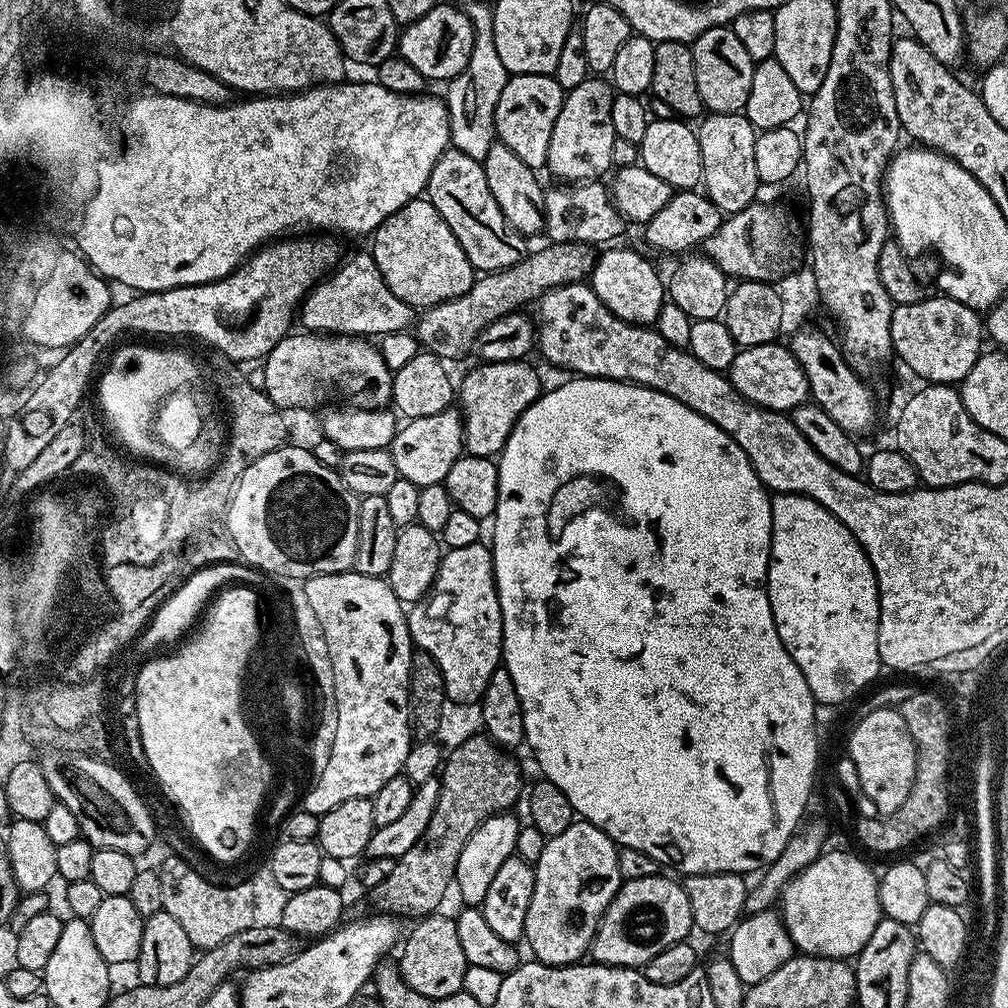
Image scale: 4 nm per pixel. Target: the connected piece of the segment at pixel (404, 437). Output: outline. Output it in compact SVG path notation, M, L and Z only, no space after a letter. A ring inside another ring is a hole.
M449 406L445 412L430 414L430 418L407 421L392 439L390 451L400 478L416 484L419 489L431 484L443 484L450 466L465 451L463 415Z

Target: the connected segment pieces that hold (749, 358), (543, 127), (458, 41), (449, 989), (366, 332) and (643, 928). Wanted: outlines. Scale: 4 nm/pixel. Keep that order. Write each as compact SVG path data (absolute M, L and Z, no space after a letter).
M780 342L740 348L730 369L730 379L733 388L737 388L751 404L756 404L760 408L769 408L775 412L791 413L805 403L810 396L806 374L802 370L802 366L798 366L798 358L794 358L791 347L784 345L783 348Z
M512 74L502 86L502 98L498 98L496 107L496 135L530 168L540 170L547 165L550 134L554 134L565 91L552 74Z
M437 4L422 18L403 25L398 36L398 55L410 62L422 74L425 81L453 80L466 66L472 57L472 48L476 44L476 31L472 28L472 19L463 7L455 8L452 4Z
M435 912L419 919L415 924L417 925L411 930L408 938L406 936L403 941L403 944L405 943L404 950L400 960L398 959L398 967L403 980L416 993L435 1000L450 997L454 993L463 991L465 972L470 965L465 956L465 950L462 949L461 936L458 934L455 919L451 915L444 916L442 912Z
M371 251L356 252L346 260L304 297L298 308L299 323L301 320L308 327L305 329L312 334L361 338L388 336L403 328L411 329L414 324L414 309L402 302L402 298L398 298L398 294L394 294L390 286L386 286L386 278L382 278L382 270L378 270Z
M657 874L650 878L634 878L621 883L614 894L610 906L606 906L604 916L592 940L590 956L597 964L613 964L619 968L639 969L648 964L654 954L662 954L666 946L687 941L688 931L693 931L692 915L690 914L690 898L686 898L686 890L679 879L671 880L668 874Z

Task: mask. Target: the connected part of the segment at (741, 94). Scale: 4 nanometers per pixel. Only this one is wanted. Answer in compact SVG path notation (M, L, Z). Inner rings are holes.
M730 26L711 27L693 41L694 74L697 79L698 94L709 113L741 112L749 101L750 89L754 82L756 61L750 58Z

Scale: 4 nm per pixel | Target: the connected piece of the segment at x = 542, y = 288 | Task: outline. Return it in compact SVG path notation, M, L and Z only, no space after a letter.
M549 243L547 247L537 252L529 251L523 260L500 272L481 275L466 294L423 309L414 324L414 333L424 343L421 345L441 360L451 362L473 351L480 331L490 326L490 322L523 309L531 300L532 303L539 301L552 288L578 284L591 277L597 258L593 245Z

